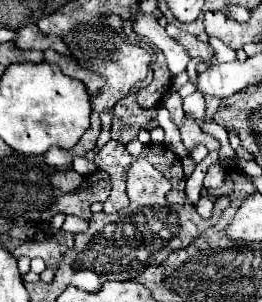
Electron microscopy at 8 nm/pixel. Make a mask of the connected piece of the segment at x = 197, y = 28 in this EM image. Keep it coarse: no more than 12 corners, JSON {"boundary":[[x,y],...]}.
{"boundary":[[201,18],[191,24],[181,24],[181,30],[207,42],[207,32]]}

